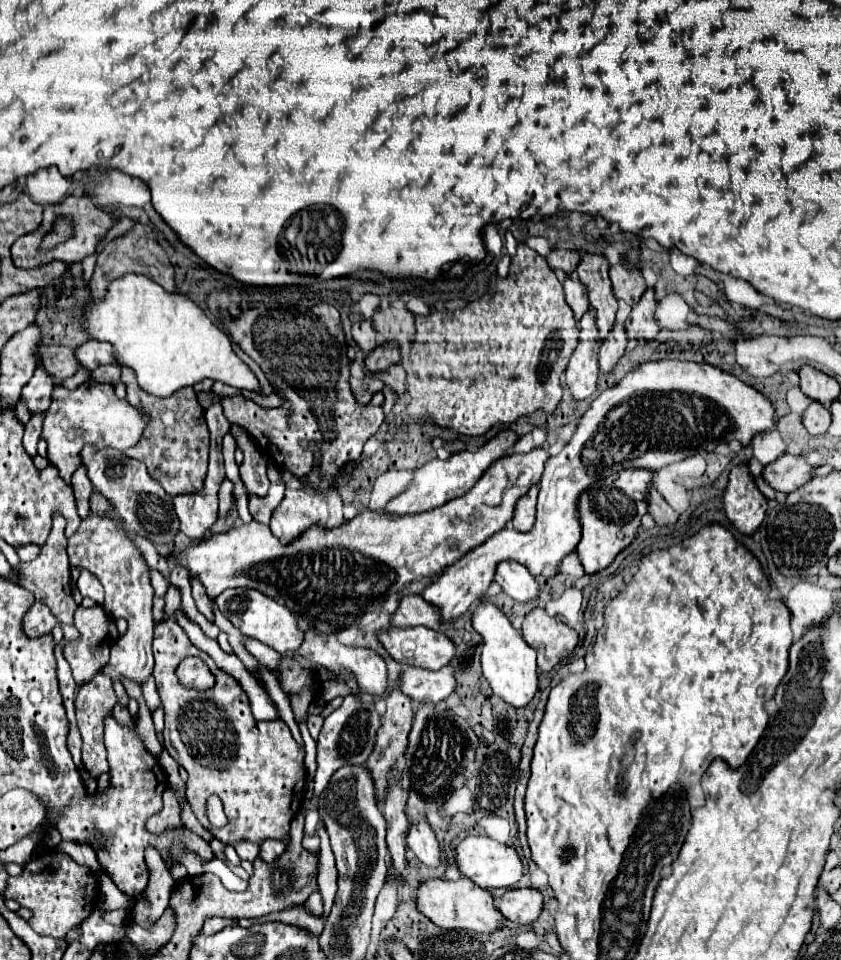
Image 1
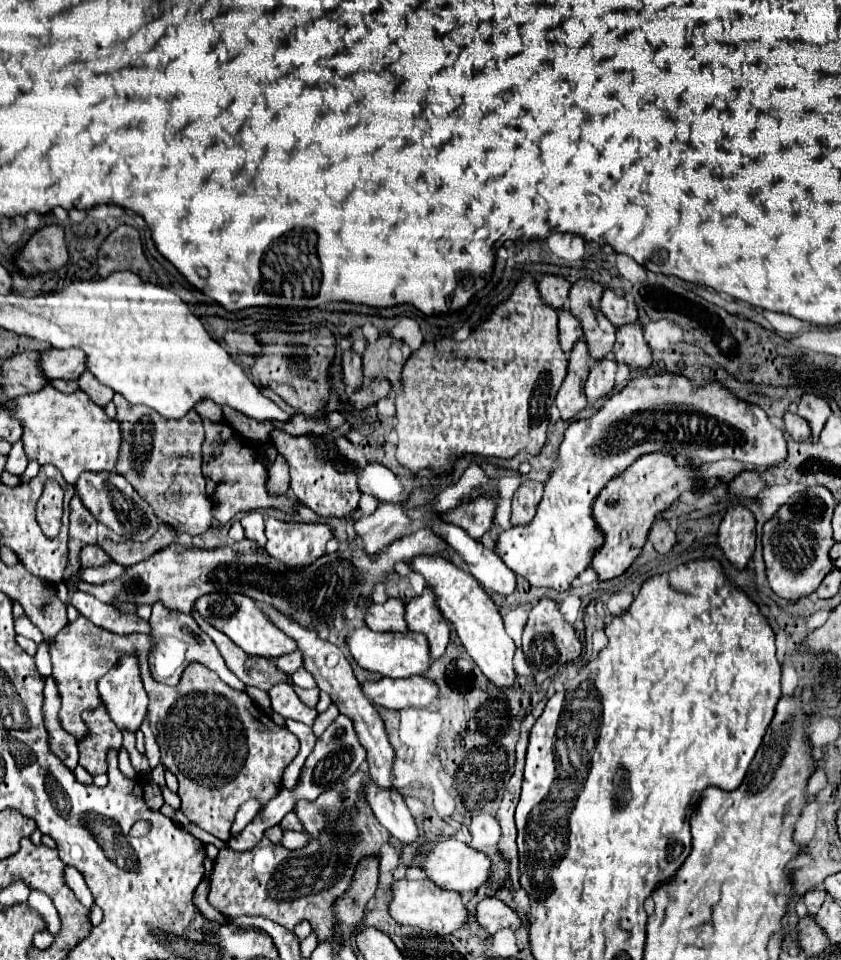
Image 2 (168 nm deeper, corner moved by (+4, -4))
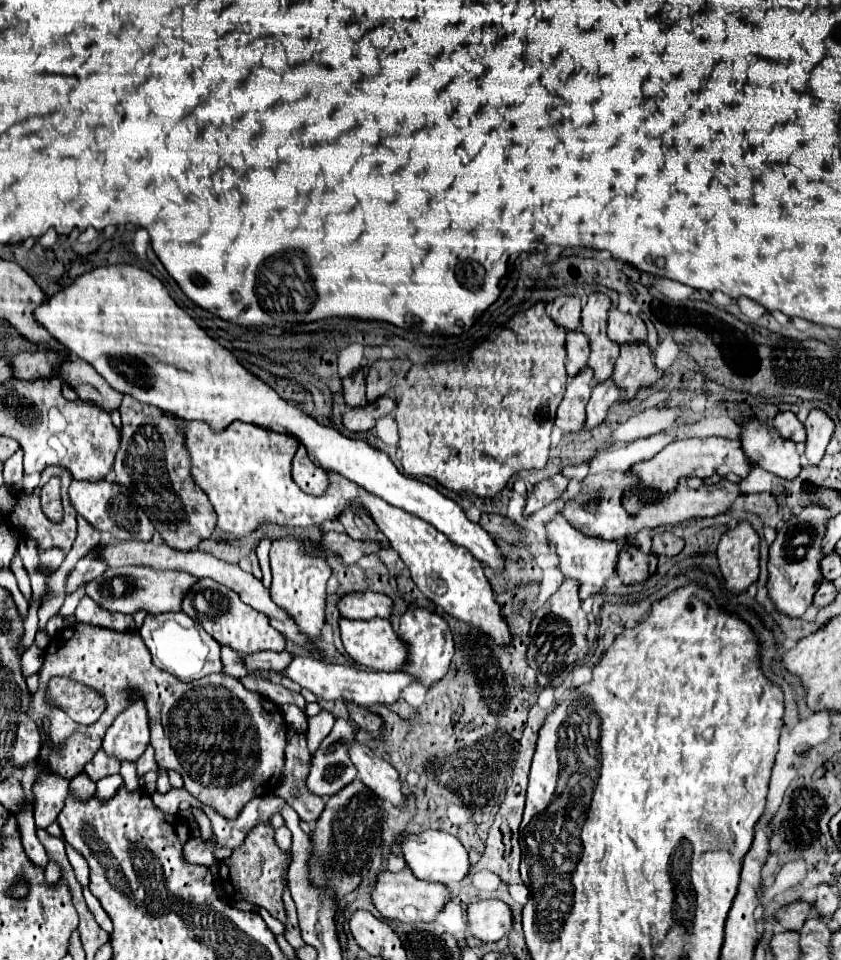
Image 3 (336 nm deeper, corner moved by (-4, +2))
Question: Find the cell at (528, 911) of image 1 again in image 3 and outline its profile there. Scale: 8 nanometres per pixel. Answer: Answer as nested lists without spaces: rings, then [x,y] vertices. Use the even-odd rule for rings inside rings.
[[[501,899],[477,901],[467,907],[469,921],[473,925],[473,937],[493,943],[505,937],[513,929],[513,913]]]

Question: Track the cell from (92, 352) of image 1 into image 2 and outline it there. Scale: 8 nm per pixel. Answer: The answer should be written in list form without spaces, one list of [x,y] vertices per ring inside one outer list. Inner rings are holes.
[[[47,349],[47,351],[41,351],[39,353],[39,367],[41,367],[41,373],[47,381],[53,381],[53,379],[79,379],[79,373],[85,371],[85,365],[83,365],[83,353],[81,349]]]

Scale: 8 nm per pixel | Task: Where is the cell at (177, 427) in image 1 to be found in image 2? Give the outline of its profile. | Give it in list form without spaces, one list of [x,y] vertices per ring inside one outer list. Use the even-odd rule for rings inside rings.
[[[115,395],[117,421],[121,425],[121,449],[115,465],[115,473],[123,475],[133,489],[153,507],[159,523],[165,523],[177,531],[177,535],[201,535],[213,527],[211,503],[205,495],[205,481],[201,475],[201,445],[203,423],[197,411],[187,417],[167,421],[153,409],[143,405],[131,405],[123,397]],[[147,417],[147,419],[141,419]]]

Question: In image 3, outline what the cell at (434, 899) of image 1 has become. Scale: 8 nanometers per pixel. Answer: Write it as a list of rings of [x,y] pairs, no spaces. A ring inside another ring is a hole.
[[[407,869],[397,871],[397,873],[391,873],[391,871],[379,873],[371,897],[373,897],[377,911],[385,919],[395,919],[401,923],[417,923],[417,921],[431,923],[445,909],[445,905],[451,901],[451,893],[445,885],[415,879],[415,875],[411,875],[411,871],[407,871]]]

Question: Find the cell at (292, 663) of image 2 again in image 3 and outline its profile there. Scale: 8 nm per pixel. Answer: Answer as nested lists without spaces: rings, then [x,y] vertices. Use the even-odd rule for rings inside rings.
[[[261,651],[253,655],[245,655],[247,669],[273,669],[273,671],[283,671],[287,663],[291,663],[293,655],[289,651]]]

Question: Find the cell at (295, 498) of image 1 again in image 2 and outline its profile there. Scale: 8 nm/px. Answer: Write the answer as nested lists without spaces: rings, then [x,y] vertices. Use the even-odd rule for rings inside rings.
[[[269,517],[265,521],[265,537],[265,551],[297,573],[325,555],[325,545],[333,531],[321,523],[283,523]]]

